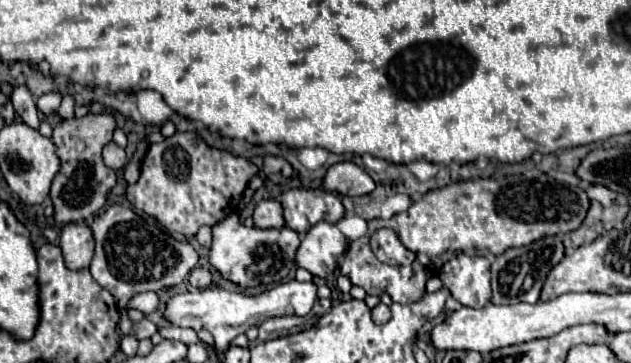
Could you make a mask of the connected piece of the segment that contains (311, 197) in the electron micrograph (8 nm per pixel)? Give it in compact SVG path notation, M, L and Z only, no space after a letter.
M288 190L276 200L284 206L286 226L298 234L306 234L320 220L336 224L344 216L340 196L324 190Z

